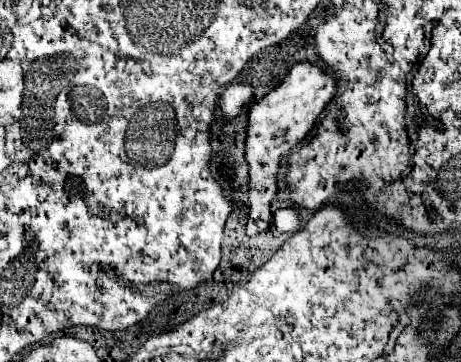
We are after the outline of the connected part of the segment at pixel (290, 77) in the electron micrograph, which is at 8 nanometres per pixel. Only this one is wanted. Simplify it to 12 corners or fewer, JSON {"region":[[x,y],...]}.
{"region":[[309,62],[247,110],[245,234],[269,228],[275,174],[335,94]]}

